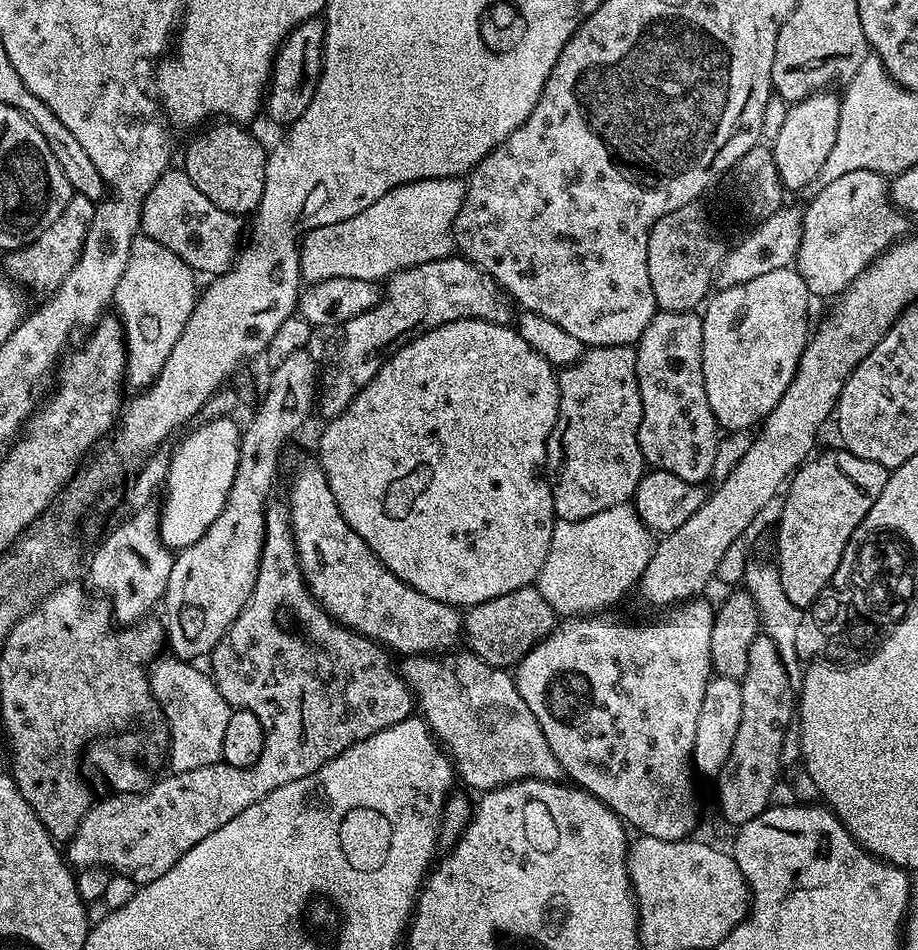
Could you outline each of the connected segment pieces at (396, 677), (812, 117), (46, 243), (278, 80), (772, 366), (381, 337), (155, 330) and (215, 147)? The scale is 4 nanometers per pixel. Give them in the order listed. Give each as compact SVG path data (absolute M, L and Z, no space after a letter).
M269 503L267 510L264 511L264 545L260 554L260 565L254 578L254 588L250 590L250 598L246 598L246 606L242 606L238 618L234 618L234 622L226 630L226 634L216 643L216 647L210 653L210 661L212 660L210 675L222 697L233 710L238 708L250 710L250 714L254 714L258 718L258 722L262 722L262 734L264 735L262 758L258 758L258 762L254 762L252 768L235 768L229 764L219 762L210 766L202 766L201 769L196 770L173 771L169 774L170 776L162 777L157 784L155 781L143 792L121 792L109 795L109 800L104 800L101 804L100 801L93 803L72 839L67 841L66 859L69 865L76 870L81 868L107 868L117 876L130 878L137 886L154 882L154 878L162 878L162 874L166 874L166 870L170 870L170 866L174 866L174 862L178 862L178 858L182 858L182 854L186 854L186 850L194 850L194 846L198 846L198 842L202 842L202 838L207 838L209 834L214 834L214 830L226 826L226 822L230 822L230 818L238 818L238 814L242 814L242 810L246 810L246 806L254 806L254 802L266 798L266 794L278 790L278 786L286 786L286 782L294 782L298 778L306 778L310 774L314 774L314 770L318 770L350 746L378 734L378 730L386 730L398 722L409 719L414 712L414 697L407 684L400 677L397 665L395 663L392 665L391 658L393 659L375 640L367 640L362 634L352 632L350 629L337 624L331 616L325 614L319 602L308 593L308 588L304 584L304 577L300 574L300 563L296 557L296 547L292 537L292 527L288 521L287 507L283 503Z
M832 90L815 92L805 100L797 100L784 116L780 129L776 132L776 141L770 144L774 166L781 184L785 189L804 188L816 184L818 170L830 158L830 149L838 138L838 114L840 96Z
M72 195L70 202L66 202L66 210L62 210L62 214L58 214L58 219L46 230L42 230L42 234L38 234L35 242L3 257L3 271L7 272L12 281L25 289L33 288L36 292L44 292L43 294L55 292L70 274L70 270L74 270L82 254L86 230L90 230L90 218L94 218L95 213L96 204L90 198Z
M320 16L302 22L280 45L272 61L270 87L266 92L266 116L276 124L293 124L310 106L314 98L316 82L320 79L320 67L324 61L324 22Z
M789 266L782 270L770 270L770 274L750 278L750 282L742 282L738 286L721 288L707 301L706 307L702 312L704 321L702 326L702 378L706 386L706 398L710 402L710 410L721 429L728 432L755 429L763 421L764 417L770 414L770 410L774 410L774 406L778 406L778 398L782 398L782 394L786 394L786 386L790 386L790 382L796 373L798 362L804 353L804 347L808 345L810 335L810 324L808 328L808 300L810 301L810 293L806 282L797 274L795 267Z
M459 254L395 272L383 285L380 303L366 310L366 314L358 314L358 318L352 318L339 329L340 337L337 338L328 361L325 364L323 361L318 372L318 412L324 415L325 421L341 416L350 406L350 402L354 402L356 395L372 381L374 374L378 374L385 360L415 336L455 320L489 320L495 324L508 324L510 318L507 303L509 304L509 301L500 285L476 264L465 260Z
M137 235L136 241L132 243L132 249L130 250L130 262L126 266L126 274L122 274L122 282L118 282L118 290L114 297L114 312L119 319L120 327L124 329L124 351L128 353L126 366L124 367L124 374L127 383L129 385L133 384L133 389L143 390L147 388L149 384L156 381L158 374L162 370L162 366L166 366L166 358L170 358L170 350L174 350L174 342L178 342L178 337L182 335L182 330L186 326L190 314L196 308L196 301L198 299L196 280L198 280L197 273L194 272L190 265L187 265L177 254L171 253L166 246L160 245L146 235Z
M235 122L209 123L203 130L197 131L197 136L189 142L182 164L190 182L194 182L194 186L198 186L198 190L202 190L214 206L241 218L255 213L260 205L269 154L269 149L263 148L248 130Z

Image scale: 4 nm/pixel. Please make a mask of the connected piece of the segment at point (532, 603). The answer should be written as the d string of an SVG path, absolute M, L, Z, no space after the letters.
M534 587L510 590L498 598L490 598L481 604L474 604L462 616L462 640L467 651L473 656L482 658L495 668L511 669L520 663L521 658L536 643L556 627L558 617L551 606L542 598L540 591Z

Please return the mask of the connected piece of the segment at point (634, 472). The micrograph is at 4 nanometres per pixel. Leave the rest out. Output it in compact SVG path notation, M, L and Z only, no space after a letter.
M588 346L567 368L559 369L558 418L548 439L546 475L552 487L557 520L585 520L590 514L629 503L646 471L644 455L638 446L638 426L642 422L642 394L636 377L635 347Z

